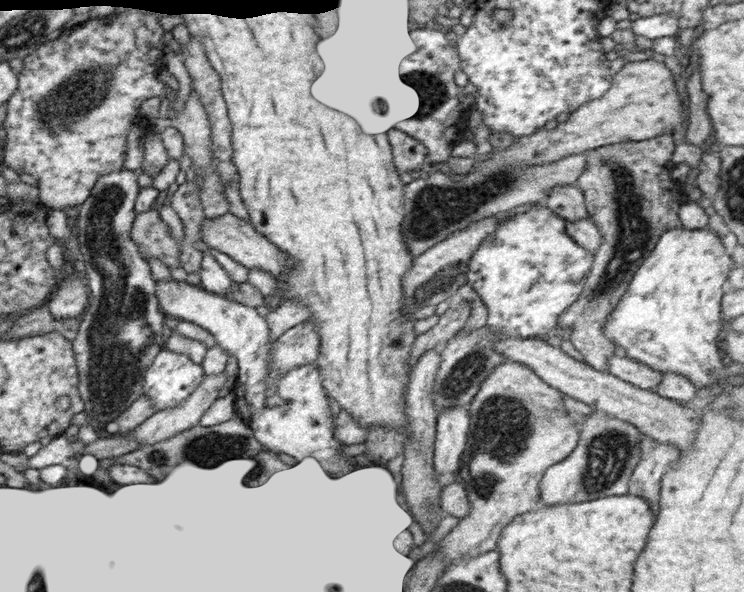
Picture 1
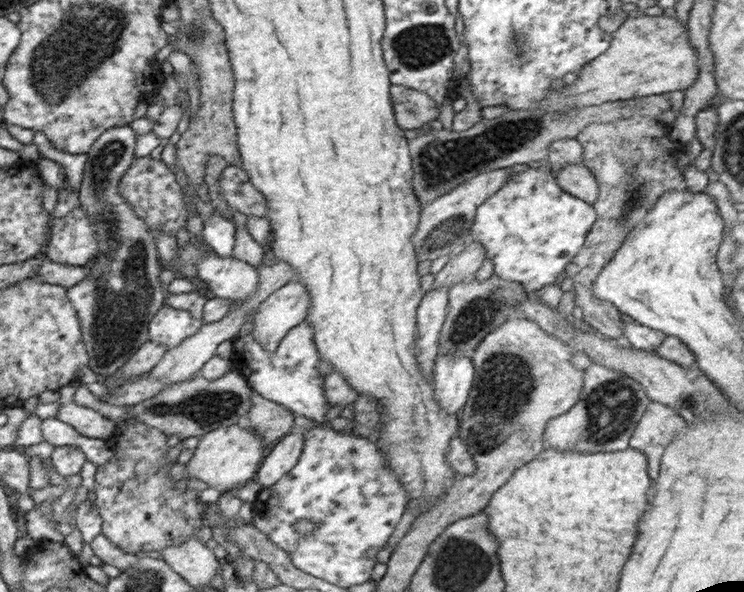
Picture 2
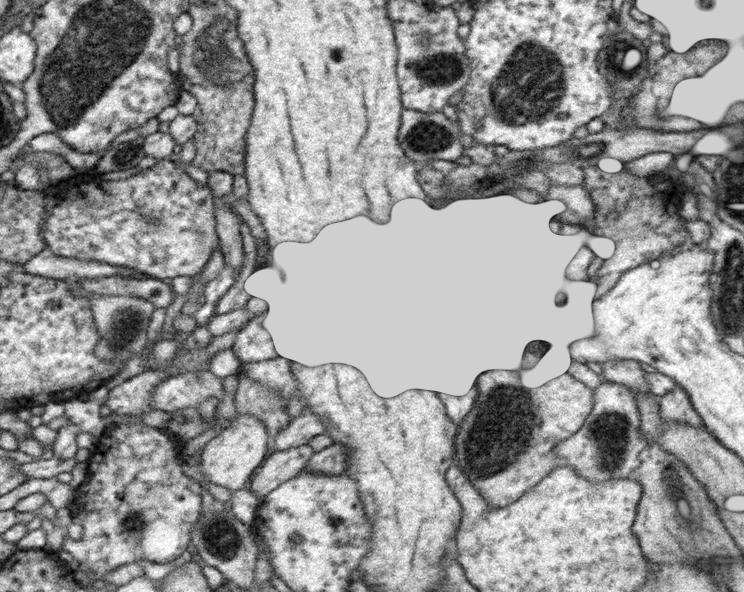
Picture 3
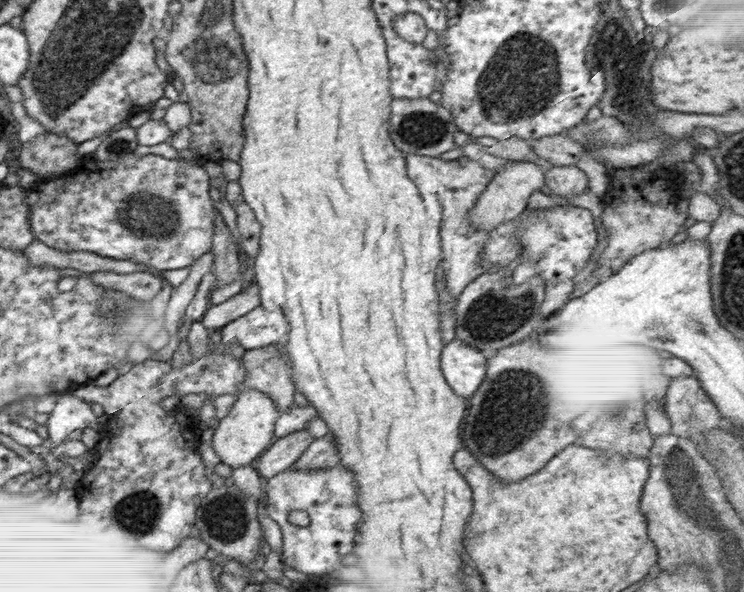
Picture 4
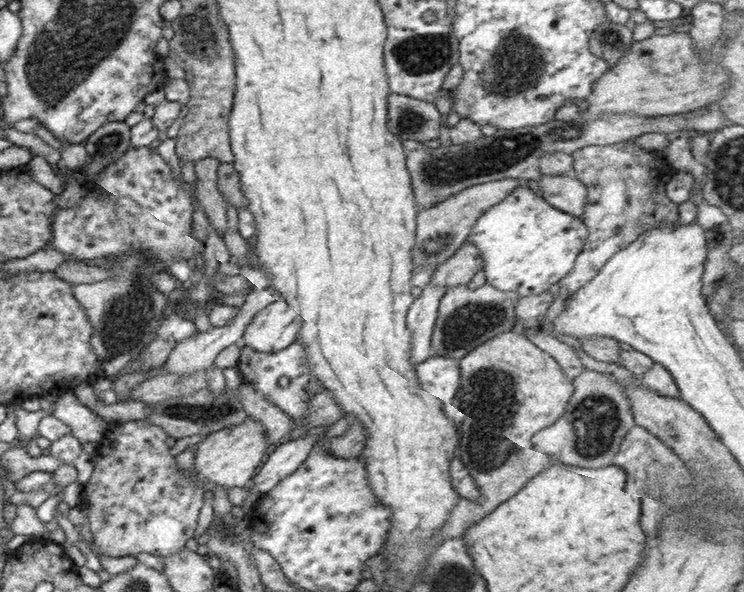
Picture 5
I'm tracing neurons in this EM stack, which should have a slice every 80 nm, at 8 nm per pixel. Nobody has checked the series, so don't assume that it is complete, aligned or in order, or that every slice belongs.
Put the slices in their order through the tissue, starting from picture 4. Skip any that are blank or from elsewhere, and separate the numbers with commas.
4, 3, 5, 2, 1

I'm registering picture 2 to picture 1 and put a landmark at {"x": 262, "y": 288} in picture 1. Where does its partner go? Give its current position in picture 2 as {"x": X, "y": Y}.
{"x": 260, "y": 241}

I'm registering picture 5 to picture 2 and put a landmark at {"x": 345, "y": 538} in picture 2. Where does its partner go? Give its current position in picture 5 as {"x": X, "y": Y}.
{"x": 335, "y": 551}

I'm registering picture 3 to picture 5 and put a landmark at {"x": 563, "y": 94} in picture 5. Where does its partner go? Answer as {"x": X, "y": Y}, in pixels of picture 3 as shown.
{"x": 576, "y": 111}

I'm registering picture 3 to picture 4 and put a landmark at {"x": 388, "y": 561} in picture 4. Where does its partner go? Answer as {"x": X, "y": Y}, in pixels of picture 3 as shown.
{"x": 385, "y": 577}

